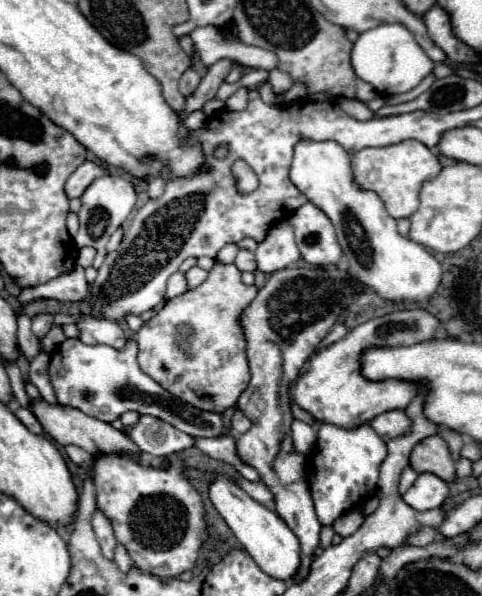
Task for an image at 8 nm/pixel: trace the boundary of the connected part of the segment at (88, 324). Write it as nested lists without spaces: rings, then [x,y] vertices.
[[[85,317],[83,321],[77,323],[81,335],[79,339],[87,345],[97,345],[97,343],[105,343],[111,345],[115,349],[123,349],[125,347],[125,333],[119,327],[119,323],[115,321],[107,321],[107,319],[97,319],[97,317]]]

